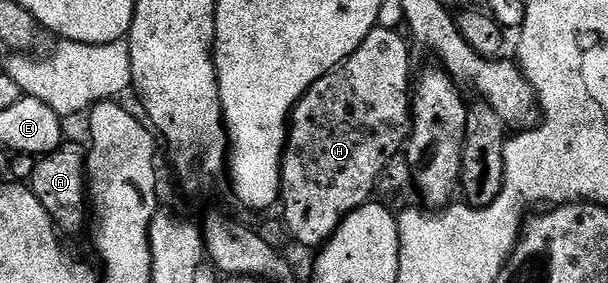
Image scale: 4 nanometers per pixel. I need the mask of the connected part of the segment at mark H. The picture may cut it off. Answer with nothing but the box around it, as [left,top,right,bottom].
[279,27,413,251]

